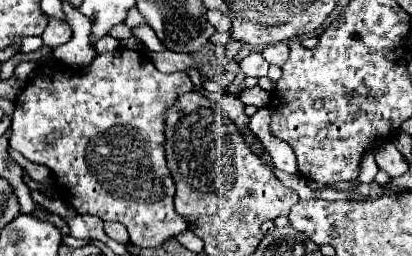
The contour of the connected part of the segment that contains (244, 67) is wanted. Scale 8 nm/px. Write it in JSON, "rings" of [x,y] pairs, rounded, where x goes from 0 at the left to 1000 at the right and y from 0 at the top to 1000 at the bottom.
{"rings":[[[604,207],[585,246],[580,246],[585,277],[600,301],[643,301],[648,293],[648,238],[638,230],[633,207]]]}

